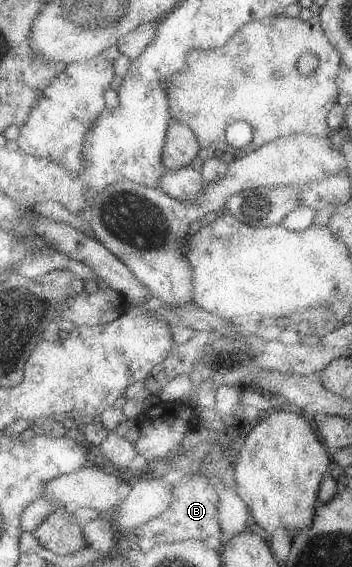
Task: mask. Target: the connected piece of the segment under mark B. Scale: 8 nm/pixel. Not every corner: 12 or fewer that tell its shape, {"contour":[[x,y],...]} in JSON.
{"contour":[[208,473],[175,485],[170,508],[136,527],[156,544],[222,539]]}

